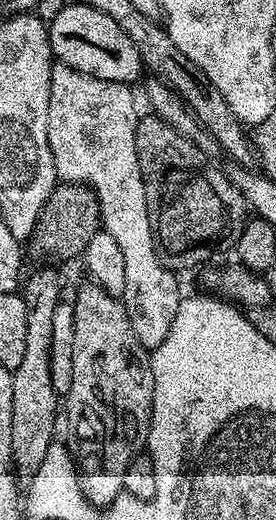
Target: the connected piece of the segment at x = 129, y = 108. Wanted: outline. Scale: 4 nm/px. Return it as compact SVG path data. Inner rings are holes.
M59 64L53 65L52 75L50 76L50 104L48 105L48 123L46 124L46 132L50 140L50 152L54 156L54 168L56 169L56 177L61 183L76 182L88 183L96 190L97 196L101 204L101 224L103 233L109 234L118 244L118 248L122 248L122 260L126 264L126 280L122 287L122 301L124 303L124 311L130 322L130 328L134 332L137 343L141 347L154 348L158 344L162 344L162 340L166 338L166 332L170 330L170 324L176 315L176 309L182 297L180 286L176 283L176 278L169 267L160 263L160 257L156 254L156 245L154 244L154 236L150 228L150 216L146 208L146 192L144 191L144 181L142 180L142 172L140 171L140 157L136 151L136 123L138 121L138 113L136 114L136 98L132 95L133 87L122 82L107 82L106 80L98 80L89 74L78 72L69 66Z

